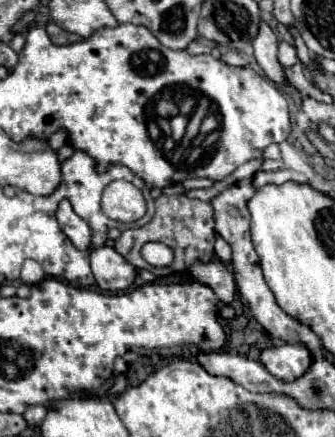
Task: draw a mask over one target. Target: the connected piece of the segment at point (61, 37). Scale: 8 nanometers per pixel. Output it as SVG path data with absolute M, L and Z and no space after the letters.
M49 23L45 29L47 29L47 33L49 33L49 37L51 37L51 41L53 41L55 45L69 45L69 43L75 43L75 41L81 39L79 35L73 35L73 33L63 31L63 29L61 29L59 25L55 25L55 23Z

